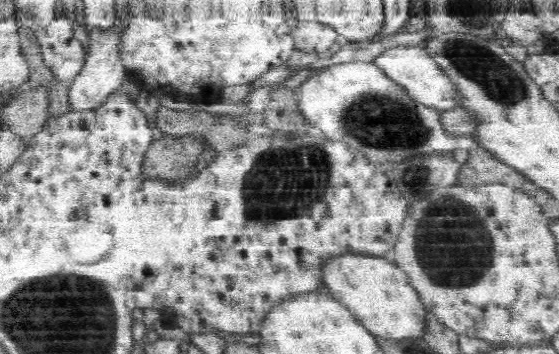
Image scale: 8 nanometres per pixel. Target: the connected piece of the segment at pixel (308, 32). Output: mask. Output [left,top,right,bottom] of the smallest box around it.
[293,21,339,55]

